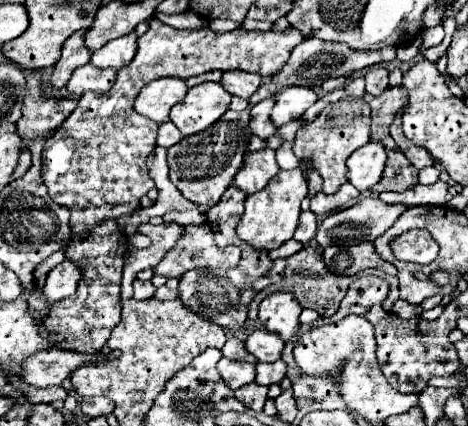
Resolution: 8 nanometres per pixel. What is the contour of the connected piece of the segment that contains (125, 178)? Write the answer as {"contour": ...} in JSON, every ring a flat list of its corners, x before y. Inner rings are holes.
{"contour":[[154,17,150,29,138,39,136,57,118,71,114,87,106,93,88,91,78,99,78,107,46,141,42,153,42,183,48,187,48,195,56,203,66,205,72,213,72,239,66,247,66,255,84,263,84,275,94,275,94,279,84,277,80,281,78,293,50,305,46,329,64,333,64,337,68,337,66,349,98,353,106,345,112,329,120,323,120,281,128,239,116,227,114,217,136,211,140,199,154,187,146,159,156,147,158,123,134,111,134,99,140,89,160,77,188,79,214,69,240,69,272,77,286,65,292,49,302,41,302,33,294,27,286,31,236,29,228,33,216,33,210,27,176,31],[84,231,92,233,82,241,80,235]]}

